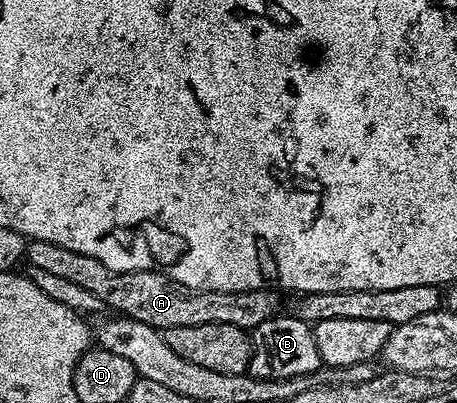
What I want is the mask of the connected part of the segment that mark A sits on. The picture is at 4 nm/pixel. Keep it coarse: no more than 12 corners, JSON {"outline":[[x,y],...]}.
{"outline":[[31,241],[38,271],[161,330],[251,330],[281,293],[190,290],[164,272],[115,272],[90,254]]}

